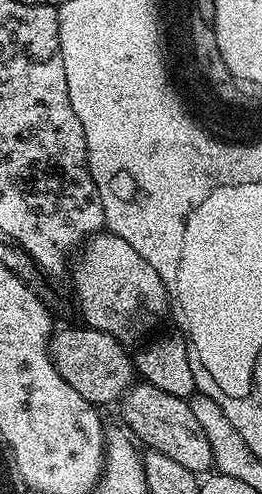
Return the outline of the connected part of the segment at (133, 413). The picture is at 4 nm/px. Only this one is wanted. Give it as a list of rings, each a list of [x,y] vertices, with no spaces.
[[[141,380],[130,386],[125,393],[124,406],[126,422],[124,425],[128,433],[142,447],[163,452],[163,456],[171,456],[171,460],[183,464],[183,468],[198,476],[214,469],[211,440],[207,440],[207,432],[203,432],[203,424],[195,420],[195,412],[191,412],[186,399],[169,395]]]

